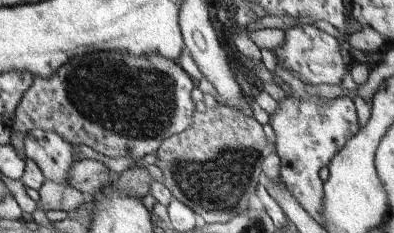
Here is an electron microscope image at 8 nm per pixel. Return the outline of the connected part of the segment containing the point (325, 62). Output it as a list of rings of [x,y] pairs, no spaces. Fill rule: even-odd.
[[[312,24],[292,26],[283,31],[284,42],[272,50],[277,60],[276,67],[282,67],[294,77],[299,77],[302,81],[306,80],[312,85],[330,83],[341,86],[342,79],[346,77],[346,73],[349,73],[349,66],[344,63],[344,57],[340,55],[341,47],[332,35]]]

